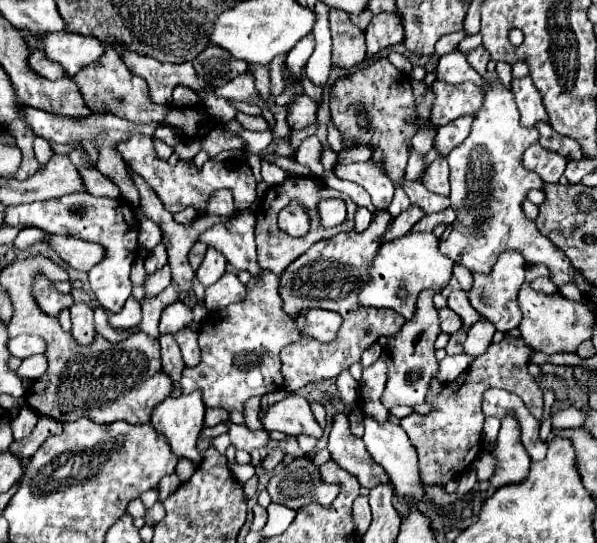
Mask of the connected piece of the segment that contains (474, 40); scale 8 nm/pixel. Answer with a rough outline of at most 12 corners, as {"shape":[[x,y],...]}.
{"shape":[[478,33],[464,38],[458,48],[467,55],[482,43]]}

